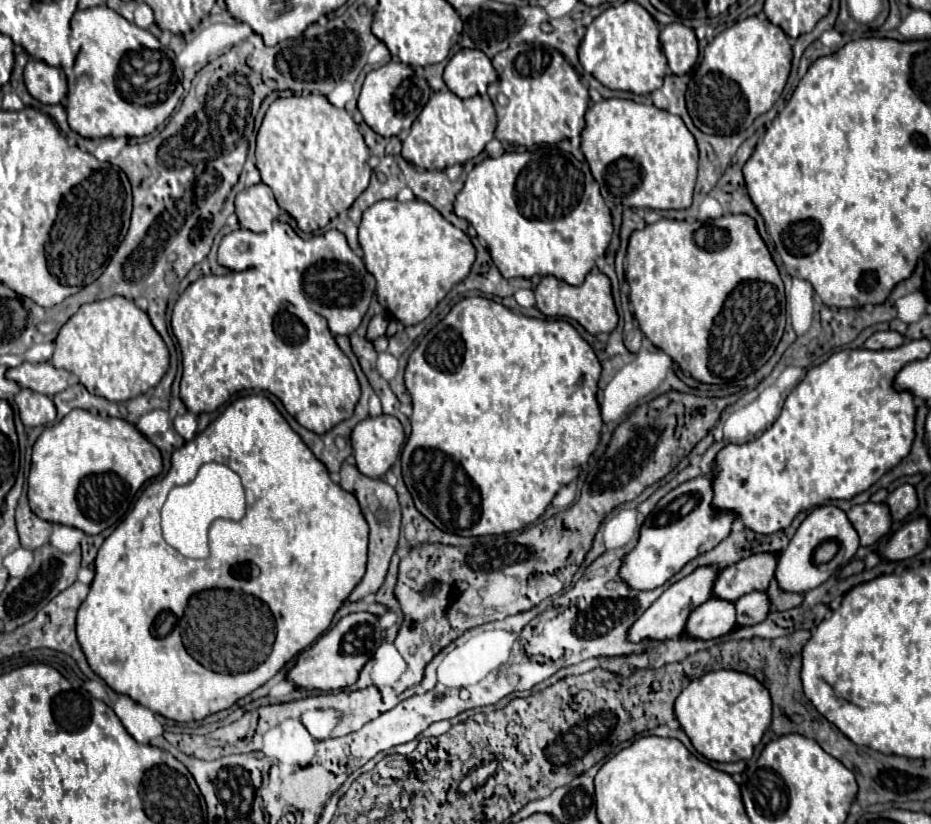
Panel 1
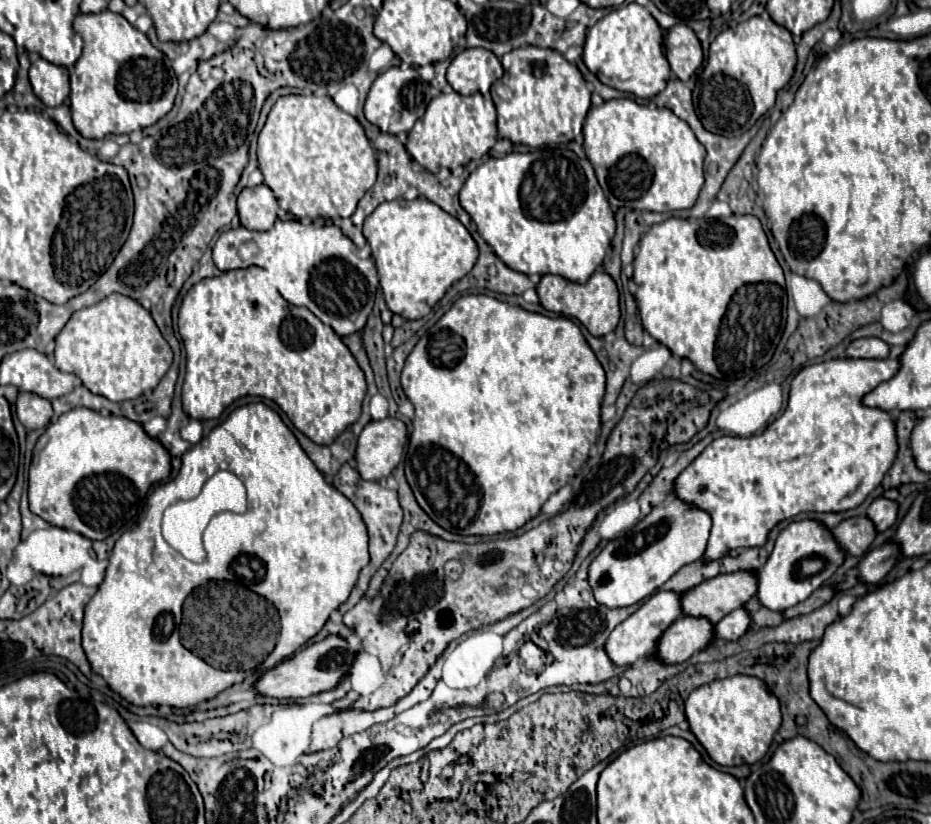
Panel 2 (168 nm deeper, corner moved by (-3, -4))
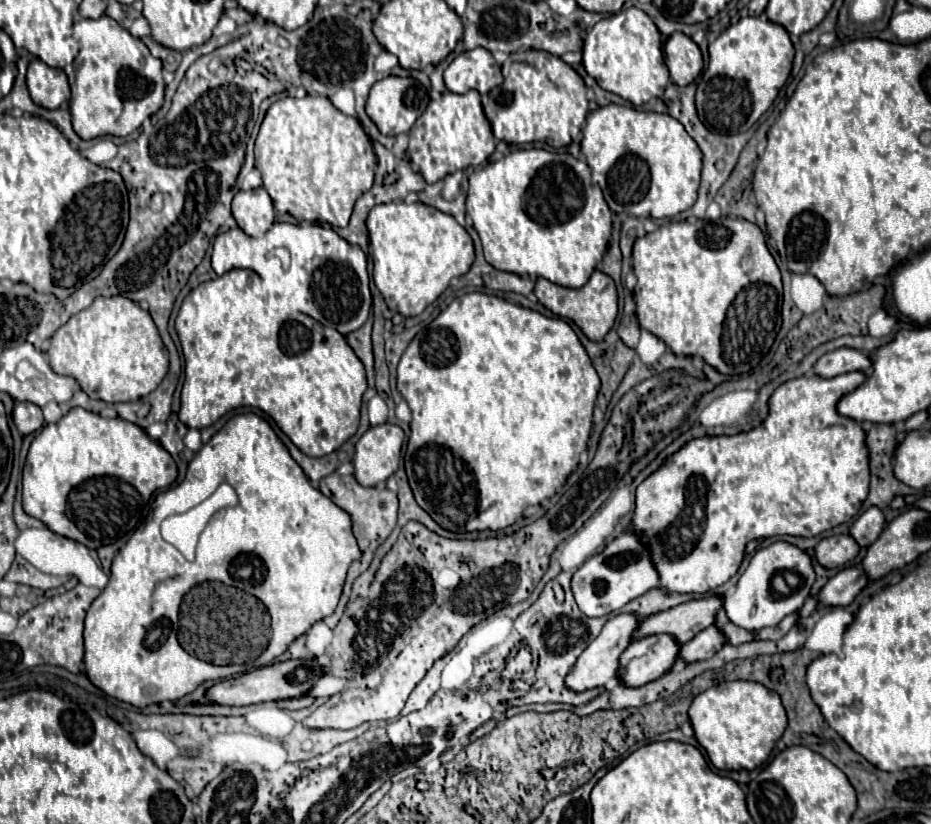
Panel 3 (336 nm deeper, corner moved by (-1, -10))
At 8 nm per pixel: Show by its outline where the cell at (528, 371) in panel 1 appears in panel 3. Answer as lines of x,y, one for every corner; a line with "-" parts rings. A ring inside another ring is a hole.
468,293
462,297
456,297
440,315
424,327
416,337
410,341
408,349
404,351
400,363
398,363
398,391
406,399
412,421
410,421
410,439
406,449
406,473
410,487
414,491
414,497
418,505
444,529
454,533
468,533
468,531
482,531
482,529
504,529
512,525
516,519
522,517
522,513
532,507
540,505
540,501
554,495
556,489
560,489
566,481
566,477
574,471
578,465
580,453
586,451
586,443
590,437
592,427
592,411
598,395
598,373
592,367
592,361
578,341
574,329
558,317
544,317
538,311
508,303
500,297
486,295
486,293

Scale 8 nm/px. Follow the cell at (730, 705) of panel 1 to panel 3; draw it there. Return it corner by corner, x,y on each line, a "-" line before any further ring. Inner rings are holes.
724,681
720,685
714,685
692,701
688,715
690,715
690,723
694,727
698,743
706,749
708,759
720,771
730,771
730,769
732,771
738,771
738,769
752,771
760,767
770,757
776,741
782,737
788,725
788,717
786,717
786,711
784,711
784,705
778,693
766,689
764,685
756,681

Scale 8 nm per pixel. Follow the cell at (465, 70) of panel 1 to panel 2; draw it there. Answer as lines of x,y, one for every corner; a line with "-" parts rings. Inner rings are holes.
464,49
462,53
458,53
446,73
446,81
452,85
452,89
460,95
472,95
472,91
480,91
484,97
490,97
491,85
502,77
502,65
498,61
496,55
492,55
492,51
486,49

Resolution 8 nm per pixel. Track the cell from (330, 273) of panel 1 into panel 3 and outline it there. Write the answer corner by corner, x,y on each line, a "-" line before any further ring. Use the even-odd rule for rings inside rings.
274,223
272,229
258,239
246,237
238,227
230,229
228,233
220,233
214,239
212,269
216,271
217,277
222,277
230,269
256,271
262,289
270,295
278,295
280,305
286,311
298,309
322,325
340,331
342,335
360,329
370,313
372,297
368,289
366,255
358,245
350,245
330,227

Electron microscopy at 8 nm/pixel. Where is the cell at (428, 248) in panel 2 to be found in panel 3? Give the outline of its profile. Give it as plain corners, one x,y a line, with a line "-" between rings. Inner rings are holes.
392,201
376,205
368,219
374,261
374,283
384,295
390,311
404,317
420,315
454,277
464,275
474,261
474,245
466,229
452,217
422,201
412,205

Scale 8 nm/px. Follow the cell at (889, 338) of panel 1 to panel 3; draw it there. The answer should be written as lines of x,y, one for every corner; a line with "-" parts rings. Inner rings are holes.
848,347
822,355
814,365
814,373
818,377
826,377
826,379
842,375
842,373
852,373
852,371
860,371
860,373
868,375
872,371
872,361
868,355
864,355
856,349
848,349

